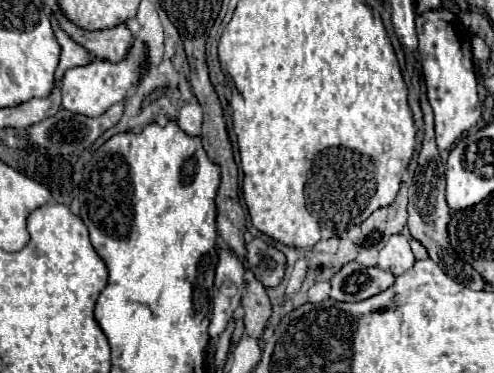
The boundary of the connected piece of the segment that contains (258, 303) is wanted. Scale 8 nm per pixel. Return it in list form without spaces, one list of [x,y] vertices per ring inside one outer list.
[[[251,279],[247,283],[243,307],[245,307],[245,333],[253,339],[261,339],[265,325],[271,317],[271,301],[265,293],[263,283],[259,283],[257,279]]]

